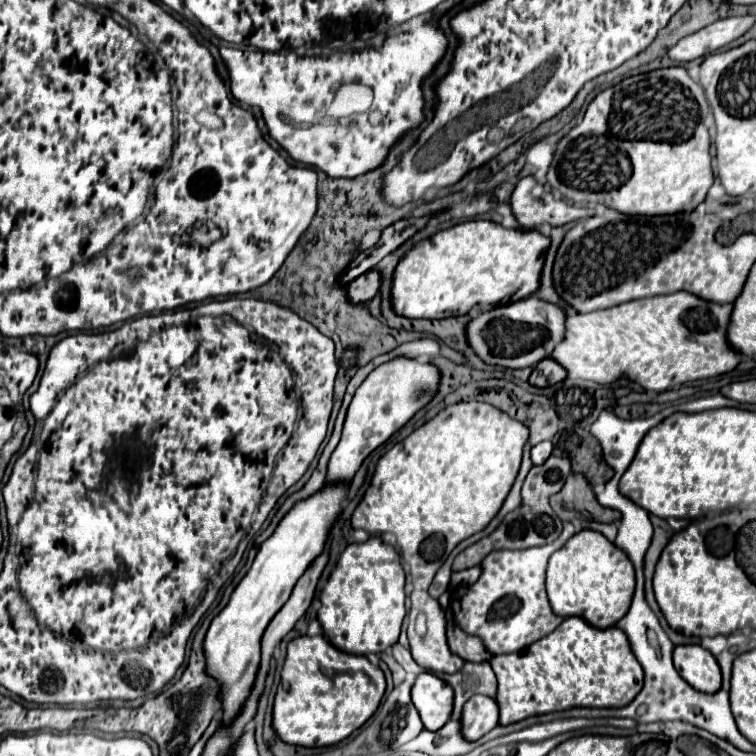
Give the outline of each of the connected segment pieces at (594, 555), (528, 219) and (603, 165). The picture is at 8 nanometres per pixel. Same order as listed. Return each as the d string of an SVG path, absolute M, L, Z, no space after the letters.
M596 530L574 534L548 562L546 590L552 610L562 616L580 616L596 628L614 626L630 608L634 594L634 568L628 556Z
M526 176L518 182L510 206L522 228L536 228L542 222L564 226L568 222L594 216L592 208L578 208L564 200L556 200L534 176Z
M660 68L648 74L638 74L632 78L622 80L620 84L600 92L588 106L584 120L580 126L572 128L568 132L568 136L564 136L556 148L554 154L554 162L548 170L548 186L558 190L564 198L572 200L572 202L590 202L590 204L604 204L608 208L614 208L622 214L648 214L648 216L656 216L656 214L674 214L674 212L688 212L694 210L704 198L708 188L714 184L714 172L712 172L712 156L710 156L710 134L708 128L704 124L706 114L710 112L710 104L704 96L704 88L700 88L698 82L694 82L688 72L684 68Z

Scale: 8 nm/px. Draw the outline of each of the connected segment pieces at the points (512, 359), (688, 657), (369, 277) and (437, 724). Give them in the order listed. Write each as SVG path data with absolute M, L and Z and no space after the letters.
M530 296L518 300L516 304L506 304L494 308L490 312L482 312L468 324L468 344L476 350L476 354L494 366L504 368L528 368L536 366L540 360L552 354L552 348L564 340L566 332L566 312L550 302L540 300L538 296Z
M686 644L674 648L674 666L680 676L700 692L718 692L722 686L722 674L716 658L700 644Z
M370 270L370 272L358 276L354 282L350 282L348 296L354 304L368 302L376 296L376 292L380 290L380 284L382 284L382 274L378 270Z
M422 672L412 686L412 702L426 730L440 730L452 716L454 690L432 672Z

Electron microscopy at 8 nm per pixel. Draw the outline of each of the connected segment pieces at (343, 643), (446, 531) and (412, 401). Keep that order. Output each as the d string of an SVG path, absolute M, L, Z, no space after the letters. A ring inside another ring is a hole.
M372 536L362 544L350 544L320 594L322 608L318 610L318 620L328 640L342 652L364 656L394 646L406 616L404 582L398 552L380 536Z
M460 402L454 406L444 408L438 416L428 420L424 426L414 430L406 440L398 442L392 450L388 450L376 466L376 472L372 476L372 484L366 490L364 500L358 504L358 508L352 514L352 528L362 528L370 534L384 534L392 532L398 540L398 546L404 552L404 560L410 564L412 584L414 592L410 596L412 608L410 608L410 626L408 626L408 640L412 658L426 670L442 672L442 674L454 674L462 670L466 664L460 656L452 654L446 642L446 610L428 596L428 586L438 572L438 568L444 564L448 554L468 536L484 530L490 520L498 514L502 508L522 462L522 450L528 442L528 428L510 418L506 412L494 408L492 404L482 402ZM418 616L424 618L424 632L418 632L416 622Z
M398 356L396 360L378 366L360 384L350 402L342 430L342 440L330 458L326 482L352 480L364 458L380 444L384 444L394 432L398 432L418 410L422 410L436 396L440 380L442 374L438 366L434 366L432 362L412 360L408 356Z

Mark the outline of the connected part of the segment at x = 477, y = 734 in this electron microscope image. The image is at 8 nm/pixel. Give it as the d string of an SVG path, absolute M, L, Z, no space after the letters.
M472 696L464 704L462 712L462 734L466 740L478 740L484 734L488 734L492 728L498 726L500 708L496 704L496 698L492 696Z

